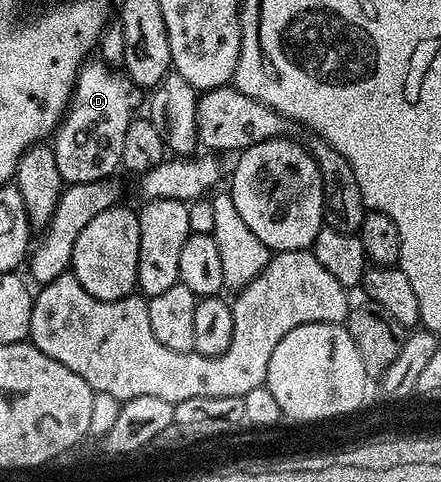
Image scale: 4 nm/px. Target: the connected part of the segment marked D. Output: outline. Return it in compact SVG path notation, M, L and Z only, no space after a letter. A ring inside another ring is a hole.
M92 60L81 67L69 108L52 138L58 172L65 185L94 183L95 180L111 177L121 167L123 137L140 97L140 88L106 62Z

